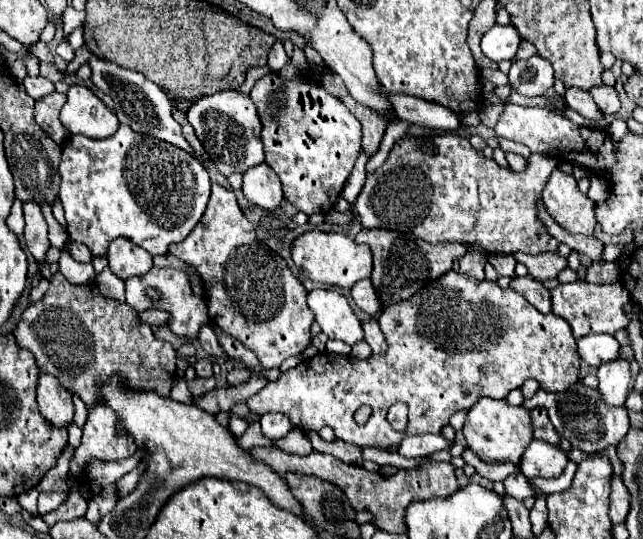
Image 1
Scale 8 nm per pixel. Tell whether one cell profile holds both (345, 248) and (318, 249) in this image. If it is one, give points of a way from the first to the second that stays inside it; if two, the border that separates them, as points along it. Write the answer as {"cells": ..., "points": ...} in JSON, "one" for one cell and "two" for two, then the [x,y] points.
{"cells":"one","points":[[331,249]]}

